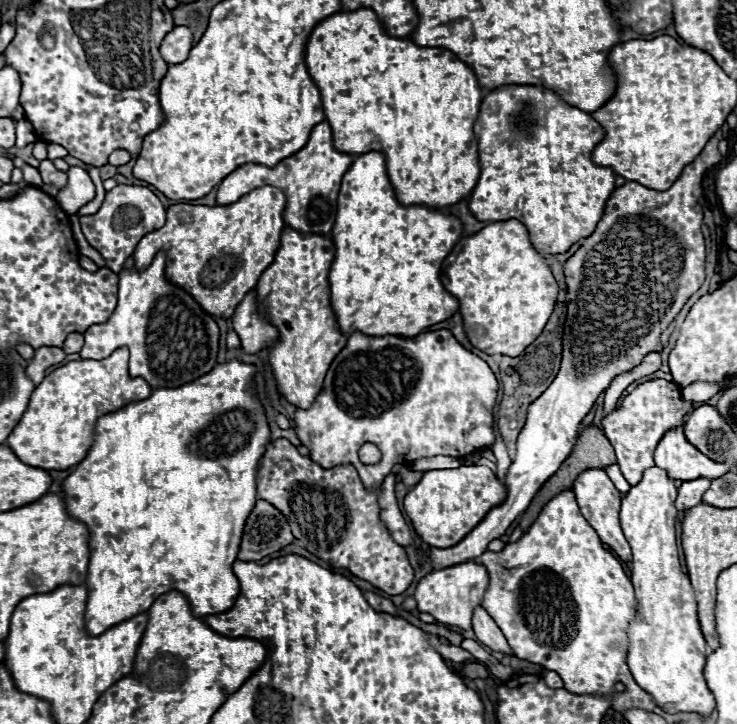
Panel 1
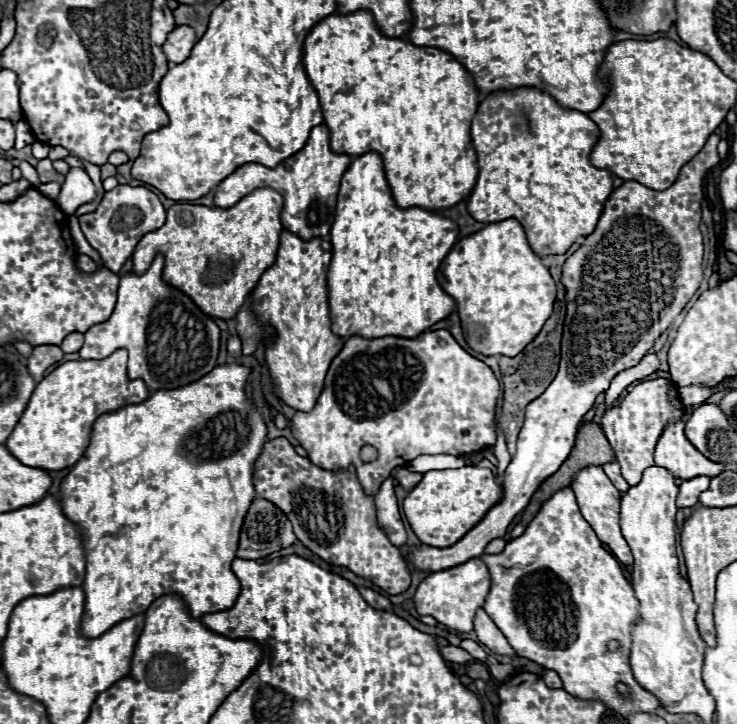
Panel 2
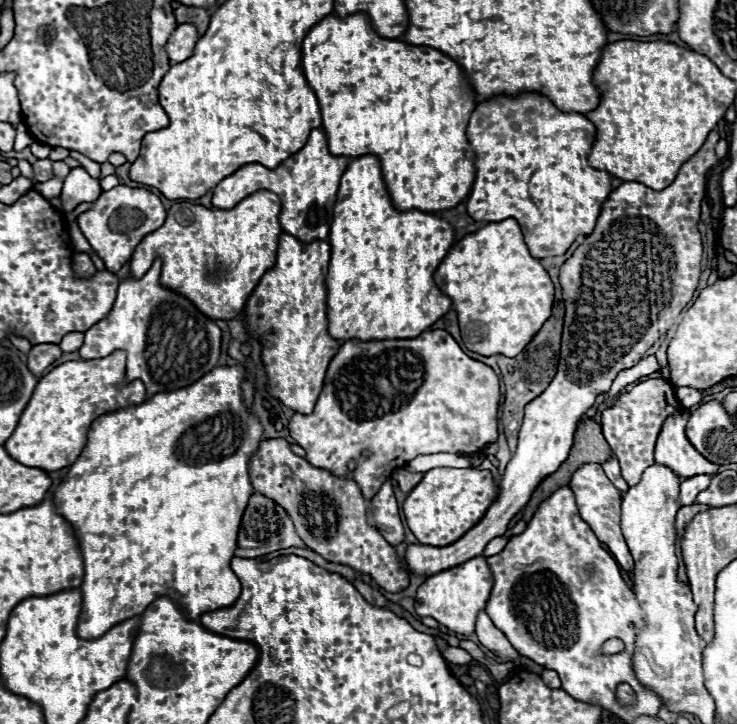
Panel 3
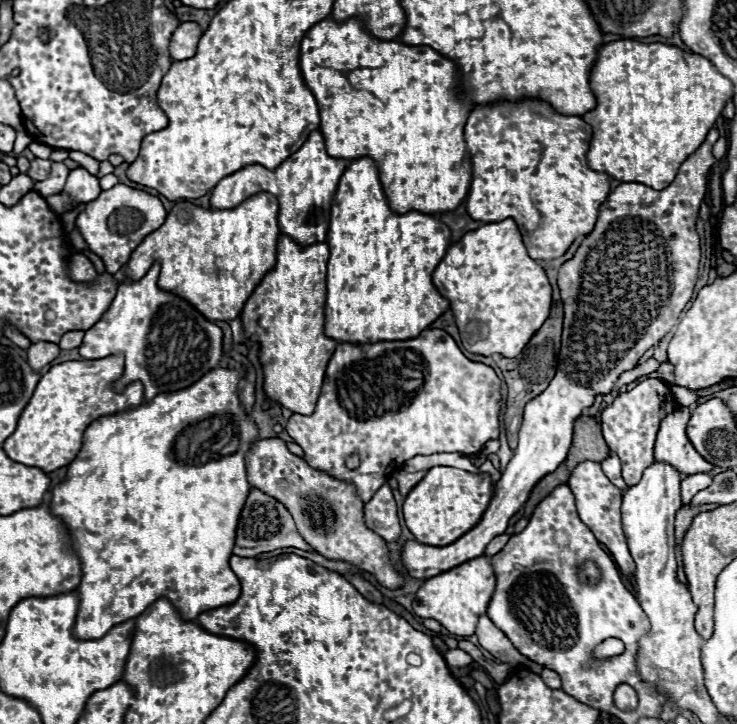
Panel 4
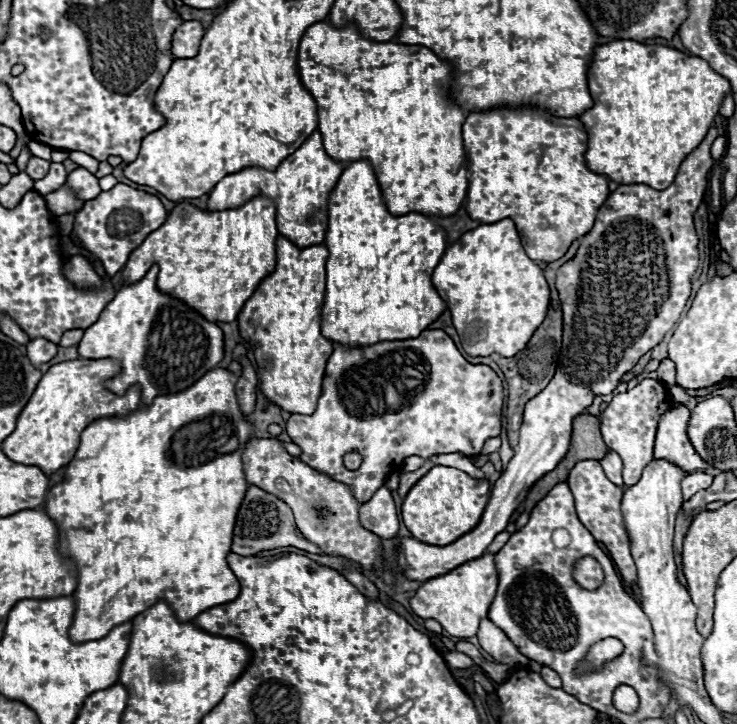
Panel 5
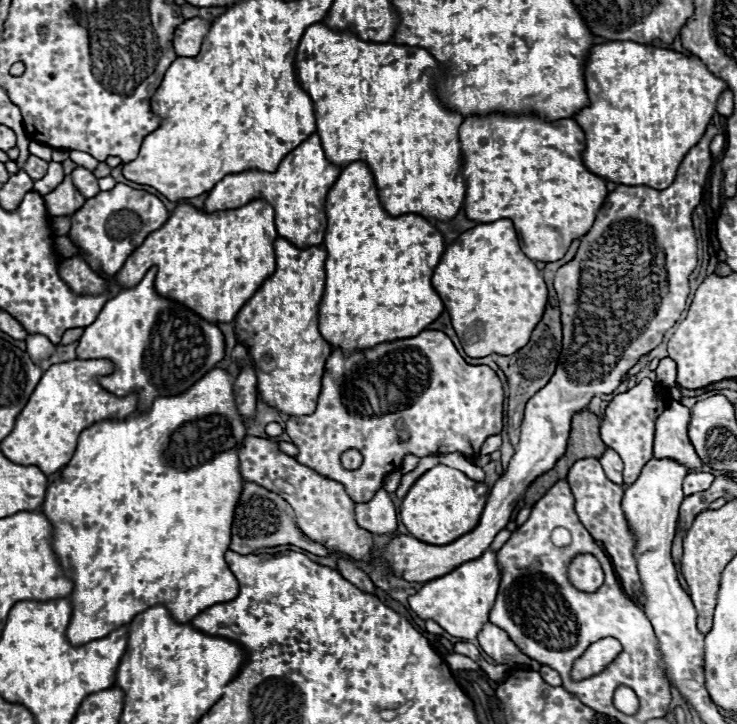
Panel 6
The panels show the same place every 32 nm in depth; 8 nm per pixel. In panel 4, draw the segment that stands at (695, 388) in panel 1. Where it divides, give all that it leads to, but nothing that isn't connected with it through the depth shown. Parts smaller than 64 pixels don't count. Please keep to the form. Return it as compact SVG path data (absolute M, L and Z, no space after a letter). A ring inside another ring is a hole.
M672 386L670 390L672 390L672 394L674 394L674 398L676 398L676 402L680 406L690 406L690 404L694 404L698 400L694 390L688 390L688 388L682 388L682 386Z

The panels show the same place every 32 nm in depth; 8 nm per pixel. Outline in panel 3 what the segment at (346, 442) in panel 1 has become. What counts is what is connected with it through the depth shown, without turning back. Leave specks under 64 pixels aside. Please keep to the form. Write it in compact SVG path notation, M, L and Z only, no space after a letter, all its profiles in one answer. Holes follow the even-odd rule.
M428 330L428 332L422 332L418 338L408 338L408 340L374 340L374 342L360 342L360 340L348 340L344 342L338 352L334 354L330 366L328 366L328 372L326 372L326 380L324 380L324 388L322 388L322 394L316 402L316 408L312 414L294 414L288 422L288 432L290 436L296 440L296 444L300 444L304 450L306 450L306 460L316 466L316 468L322 468L322 470L328 470L330 474L334 476L340 476L340 478L352 478L358 486L360 486L360 492L366 500L370 500L378 488L392 476L392 472L396 468L402 468L408 460L420 456L420 454L438 454L438 452L450 452L450 454L474 454L478 450L482 450L486 444L490 442L496 442L498 438L498 402L500 402L500 380L498 376L494 374L494 370L478 360L472 360L468 358L462 348L458 346L458 342L446 332L446 330ZM364 368L364 370L362 370ZM364 452L370 452L370 456L364 456ZM356 458L358 466L356 470L348 470L346 464L348 460Z

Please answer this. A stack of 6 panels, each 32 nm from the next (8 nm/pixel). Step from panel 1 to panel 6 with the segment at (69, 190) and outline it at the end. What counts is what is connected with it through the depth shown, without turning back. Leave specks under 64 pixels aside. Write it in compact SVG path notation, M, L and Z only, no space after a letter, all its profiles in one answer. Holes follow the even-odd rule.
M76 168L76 170L72 172L72 180L74 180L74 186L78 188L78 192L80 192L82 196L86 196L86 198L96 196L96 194L100 192L100 188L98 188L98 178L96 178L90 170L86 170L86 168Z

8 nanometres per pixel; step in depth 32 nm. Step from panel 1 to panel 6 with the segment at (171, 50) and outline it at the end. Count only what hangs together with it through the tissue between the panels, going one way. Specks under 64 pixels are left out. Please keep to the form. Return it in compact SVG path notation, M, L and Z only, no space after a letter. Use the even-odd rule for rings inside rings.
M190 18L184 24L178 26L178 32L174 34L174 52L178 56L196 56L210 24L206 24L204 18Z

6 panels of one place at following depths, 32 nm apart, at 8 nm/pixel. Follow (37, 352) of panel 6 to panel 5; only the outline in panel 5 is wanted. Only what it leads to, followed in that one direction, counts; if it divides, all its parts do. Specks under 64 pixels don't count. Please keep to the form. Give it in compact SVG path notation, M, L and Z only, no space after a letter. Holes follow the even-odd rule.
M32 338L32 340L28 342L28 356L30 356L30 362L32 362L36 368L38 368L40 364L48 362L48 360L56 354L56 350L58 350L58 346L52 344L52 342L48 342L46 338Z

